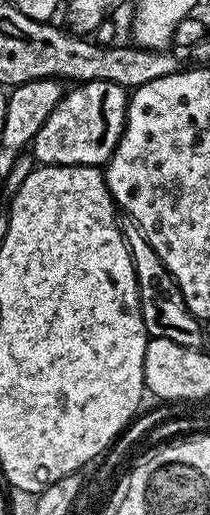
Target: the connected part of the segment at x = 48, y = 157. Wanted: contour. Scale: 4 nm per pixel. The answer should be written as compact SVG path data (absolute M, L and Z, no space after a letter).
M81 82L73 85L46 116L30 153L41 166L98 166L112 158L126 124L129 91L113 82Z

